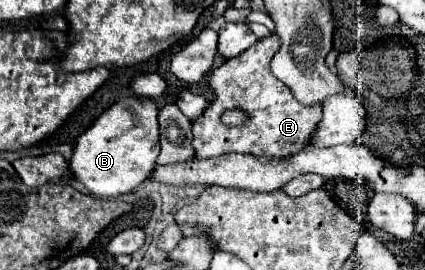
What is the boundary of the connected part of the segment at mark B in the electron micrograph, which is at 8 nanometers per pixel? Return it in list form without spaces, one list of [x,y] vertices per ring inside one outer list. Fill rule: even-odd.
[[[128,97],[104,111],[90,129],[76,139],[76,149],[70,159],[74,179],[98,199],[116,199],[130,195],[154,171],[158,145],[158,109],[154,101]]]

